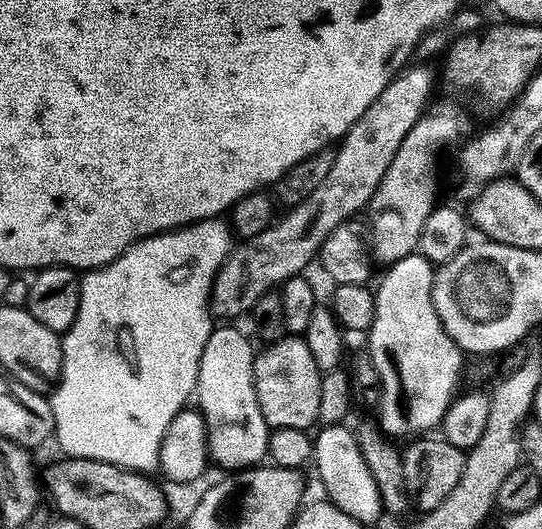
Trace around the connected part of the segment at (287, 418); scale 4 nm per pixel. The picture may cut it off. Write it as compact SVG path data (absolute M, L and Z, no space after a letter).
M282 336L276 342L268 343L264 349L253 359L253 383L263 416L273 428L312 427L321 401L323 374L315 364L315 356L311 356L311 348L307 348L304 337Z

